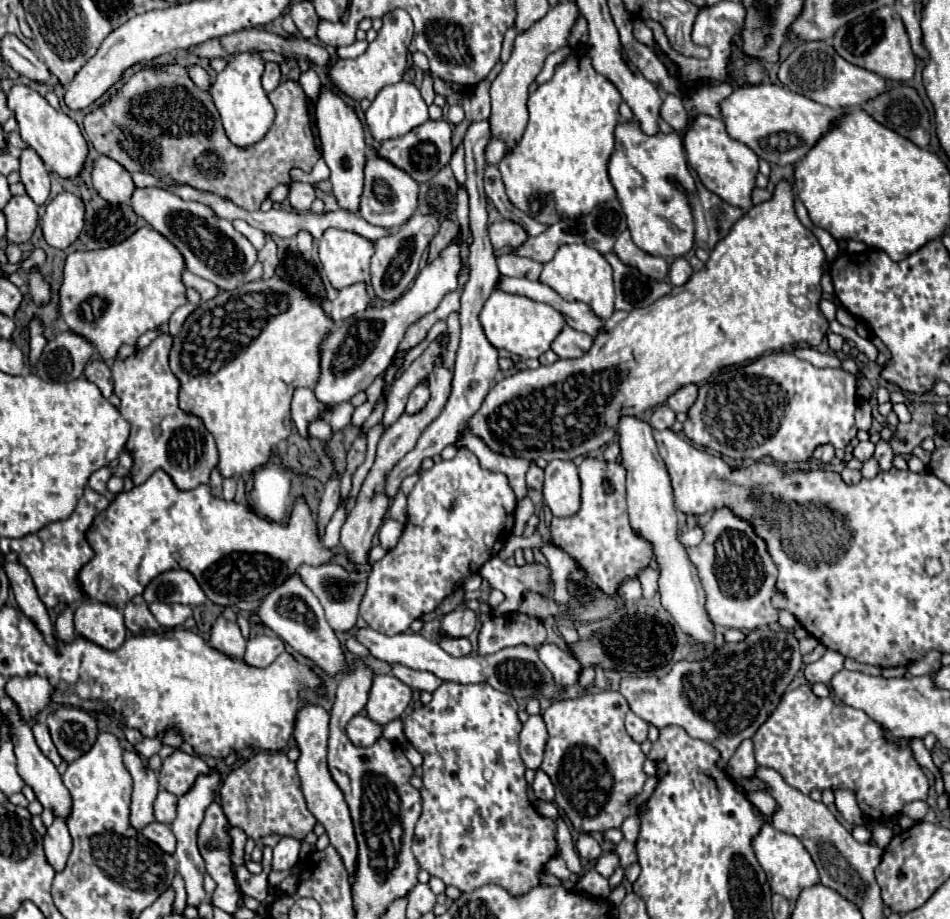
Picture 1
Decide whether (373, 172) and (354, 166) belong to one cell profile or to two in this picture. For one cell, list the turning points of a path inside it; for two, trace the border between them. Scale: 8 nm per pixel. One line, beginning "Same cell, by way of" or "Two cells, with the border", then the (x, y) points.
Two cells, with the border (359, 214), (360, 197), (364, 188), (364, 167), (366, 162), (367, 147)

